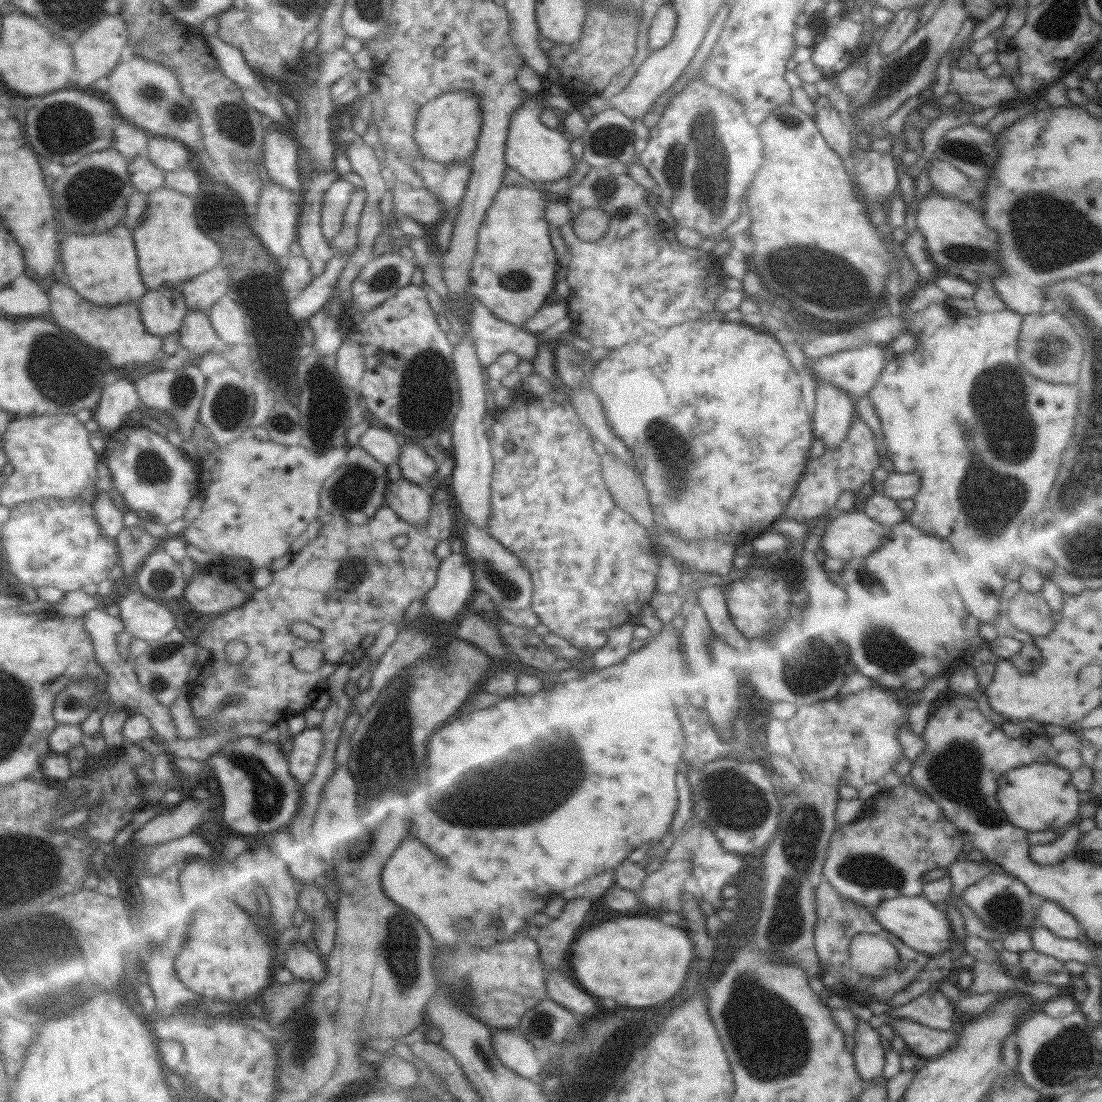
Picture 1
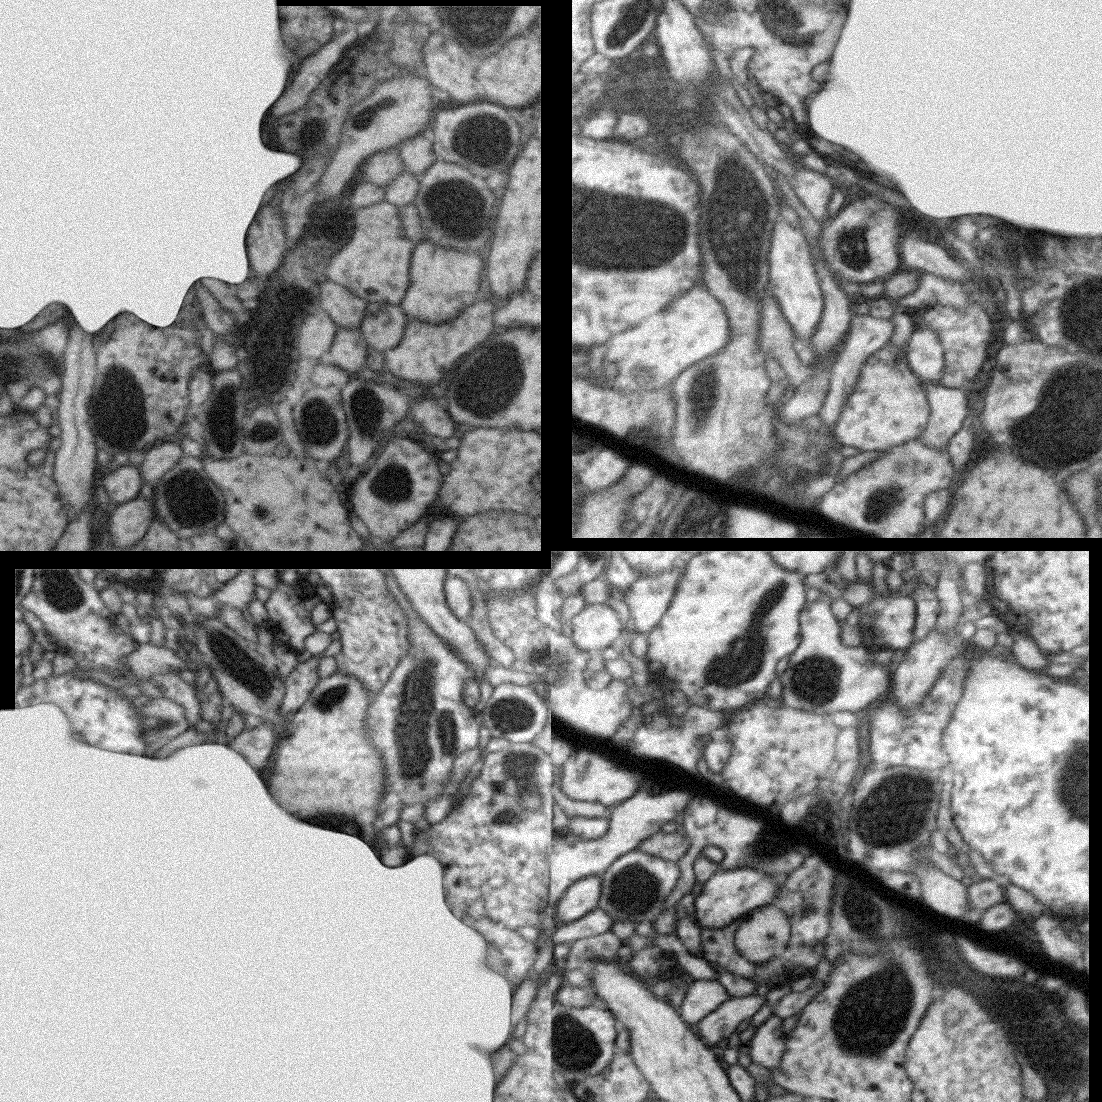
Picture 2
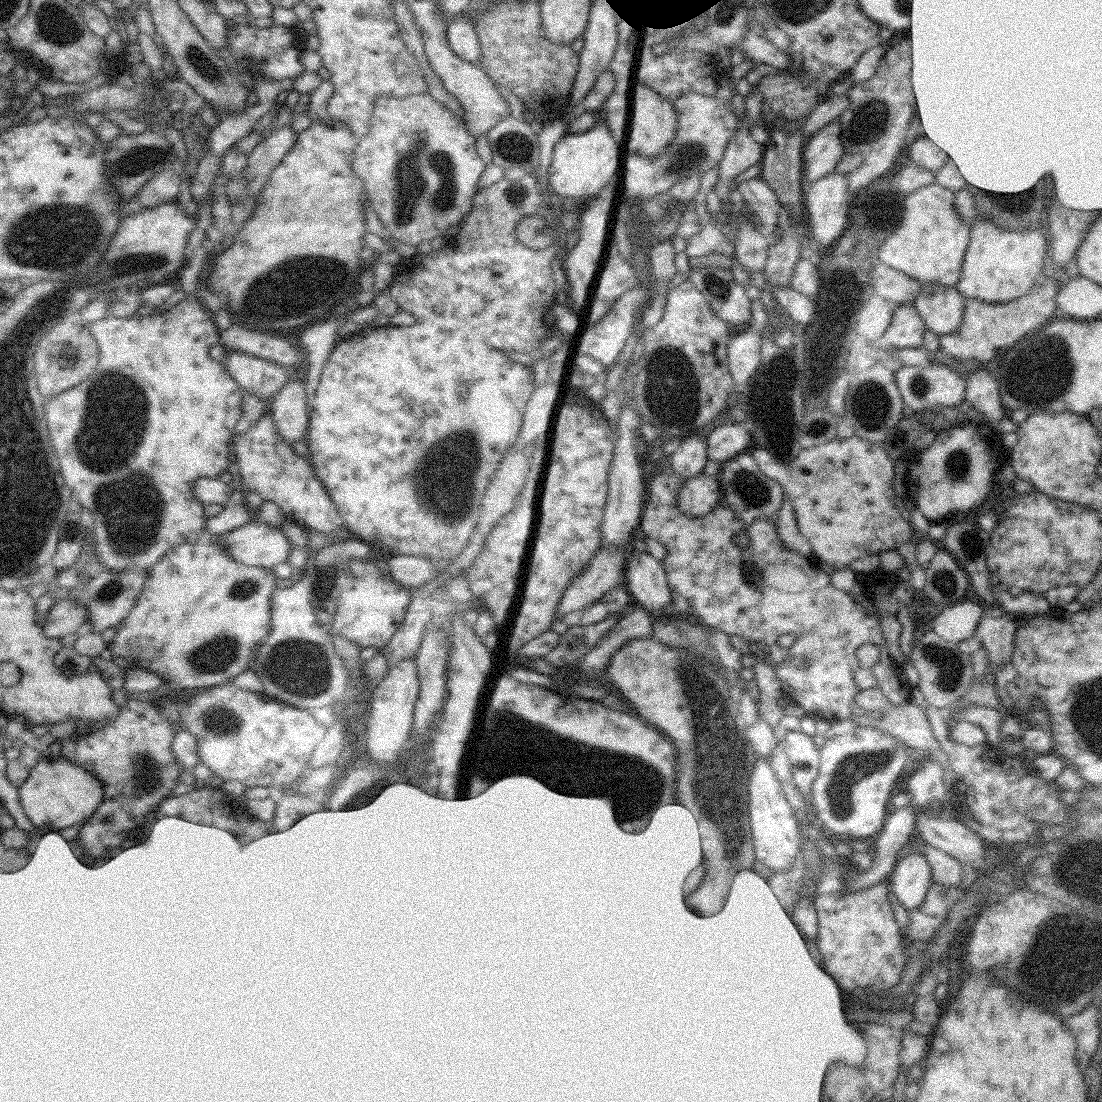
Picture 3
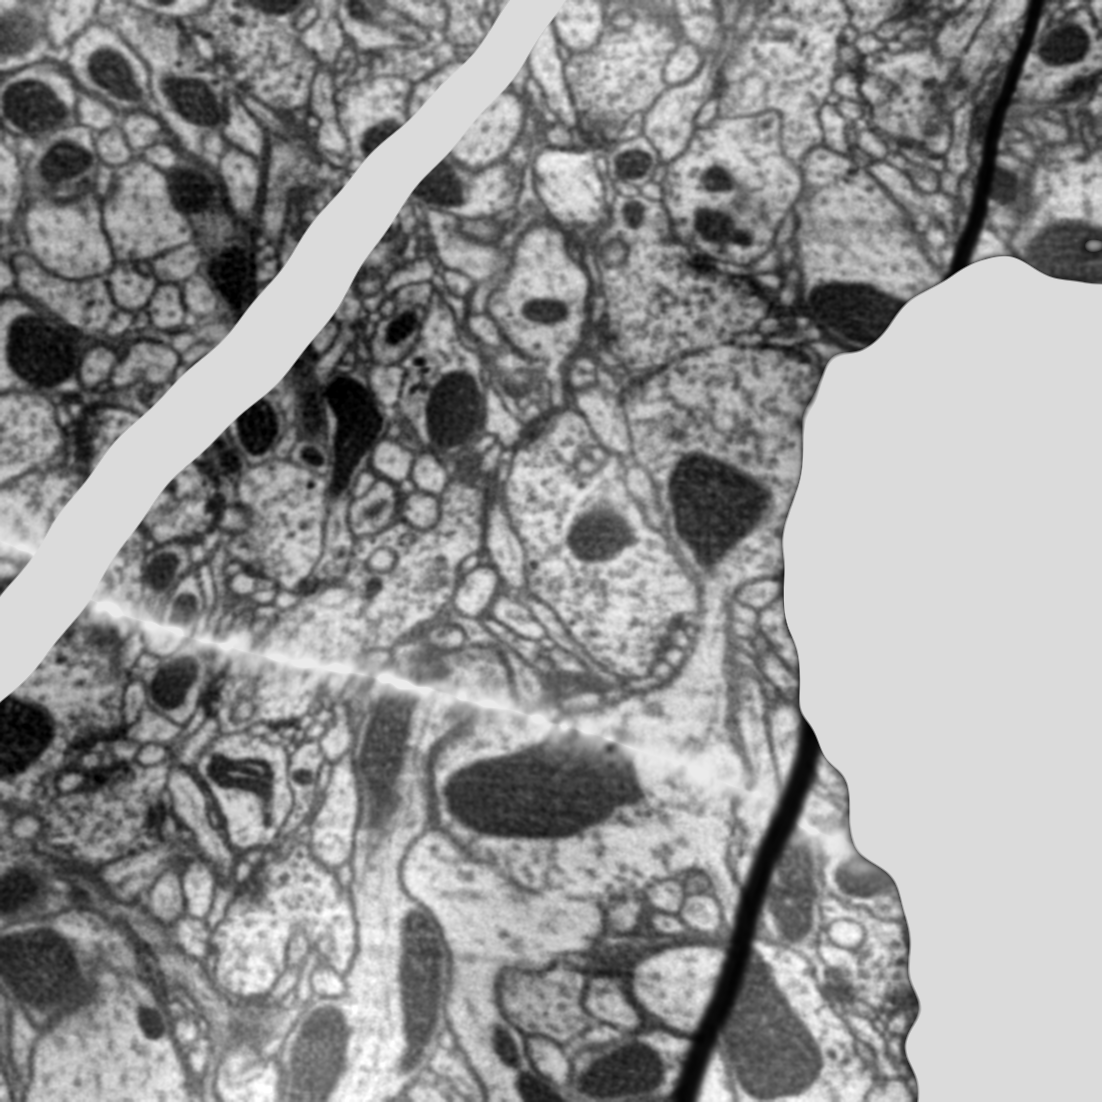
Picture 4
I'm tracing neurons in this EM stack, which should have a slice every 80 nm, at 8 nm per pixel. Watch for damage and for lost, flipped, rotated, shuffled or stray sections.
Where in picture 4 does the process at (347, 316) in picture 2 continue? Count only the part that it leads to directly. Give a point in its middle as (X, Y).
(181, 262)

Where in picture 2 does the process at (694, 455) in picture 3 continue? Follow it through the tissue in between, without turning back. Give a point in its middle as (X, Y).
(124, 484)

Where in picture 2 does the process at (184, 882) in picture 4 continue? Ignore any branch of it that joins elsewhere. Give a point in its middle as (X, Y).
(926, 354)

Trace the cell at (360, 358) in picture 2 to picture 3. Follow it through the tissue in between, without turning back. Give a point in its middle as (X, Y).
(908, 329)

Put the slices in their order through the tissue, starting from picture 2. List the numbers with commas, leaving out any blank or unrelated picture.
2, 1, 3, 4

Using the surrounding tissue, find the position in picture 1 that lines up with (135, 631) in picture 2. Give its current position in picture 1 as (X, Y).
(988, 58)

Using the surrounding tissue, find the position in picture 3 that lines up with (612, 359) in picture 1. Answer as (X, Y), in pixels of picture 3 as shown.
(511, 365)

